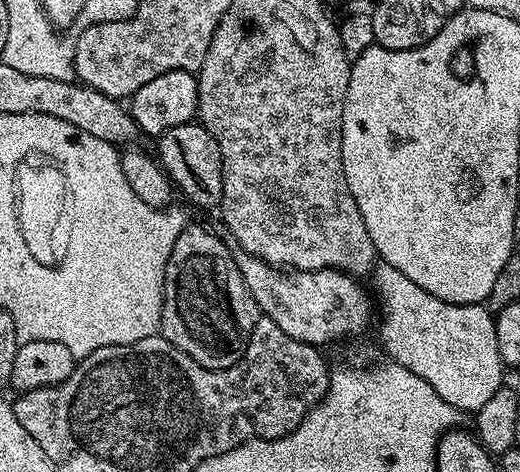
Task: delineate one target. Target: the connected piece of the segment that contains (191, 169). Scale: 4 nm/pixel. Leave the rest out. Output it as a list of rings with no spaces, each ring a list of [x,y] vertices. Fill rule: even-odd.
[[[192,122],[173,126],[173,130],[158,137],[158,159],[171,177],[172,185],[179,188],[195,204],[203,208],[218,209],[223,202],[223,163],[221,162],[221,146],[217,146],[217,138],[209,134],[202,124]]]

